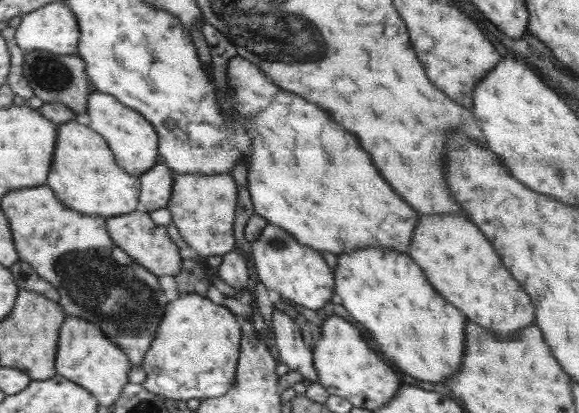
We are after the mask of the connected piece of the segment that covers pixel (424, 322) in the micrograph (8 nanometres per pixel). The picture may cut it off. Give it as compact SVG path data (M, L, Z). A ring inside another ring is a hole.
M363 248L355 250L353 254L339 254L337 267L333 268L333 272L335 286L345 310L357 323L365 326L366 333L371 332L368 334L370 339L377 340L377 348L392 364L397 364L409 376L427 382L445 382L445 378L450 380L451 376L455 376L461 364L463 340L466 340L463 336L465 318L455 306L445 302L443 296L435 292L421 268L413 264L413 260L407 254L387 248L385 252L383 248Z

